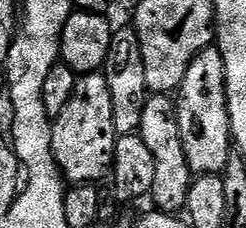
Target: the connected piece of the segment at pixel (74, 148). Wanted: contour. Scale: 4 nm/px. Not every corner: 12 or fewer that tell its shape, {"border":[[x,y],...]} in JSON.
{"border":[[103,72],[77,80],[52,121],[65,182],[111,174],[118,134]]}

